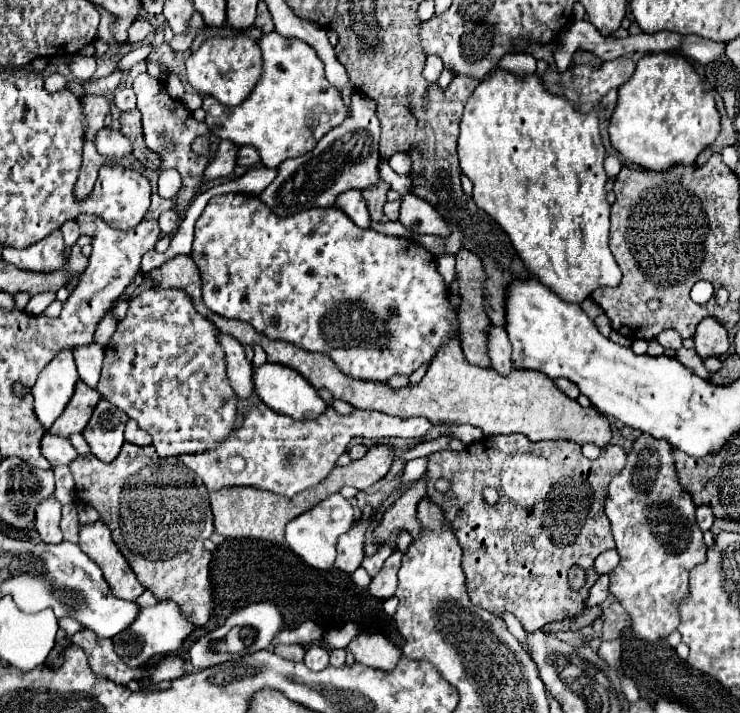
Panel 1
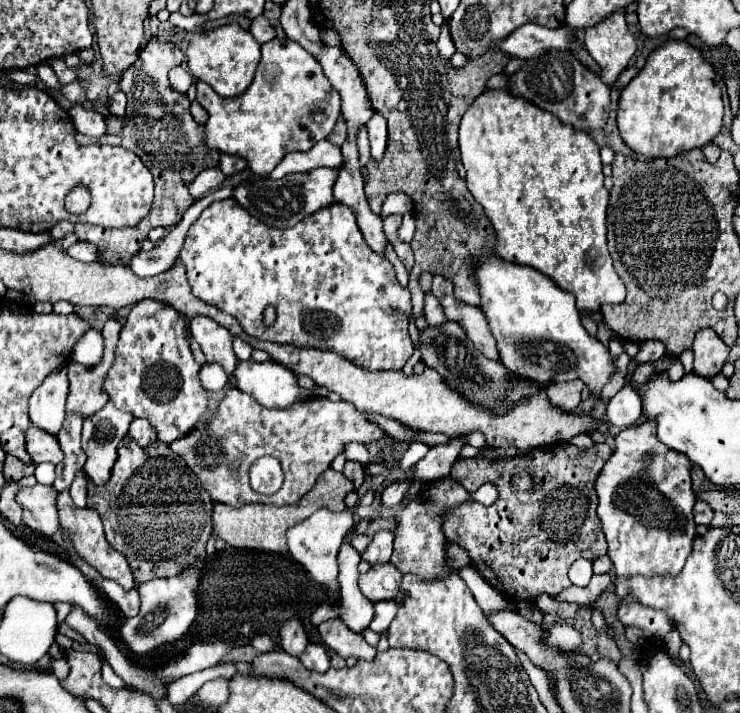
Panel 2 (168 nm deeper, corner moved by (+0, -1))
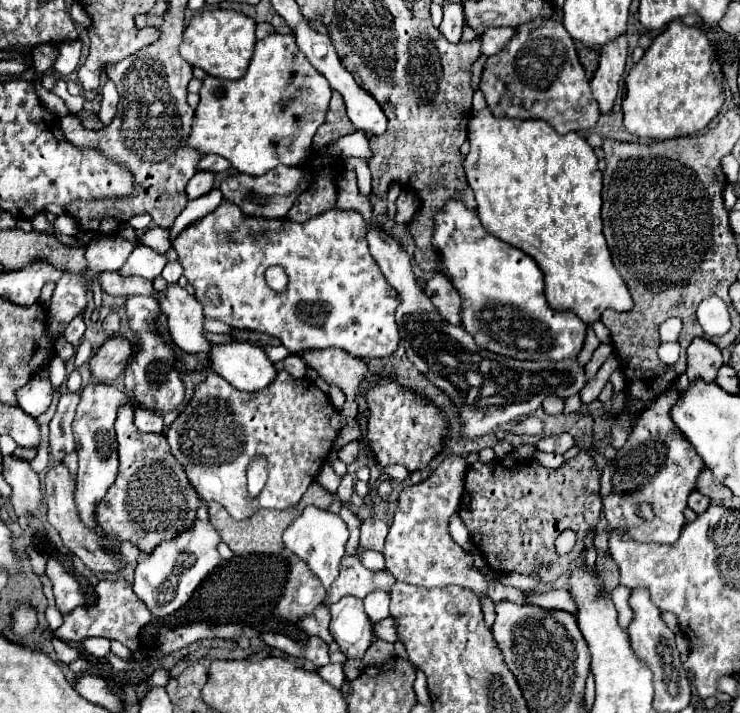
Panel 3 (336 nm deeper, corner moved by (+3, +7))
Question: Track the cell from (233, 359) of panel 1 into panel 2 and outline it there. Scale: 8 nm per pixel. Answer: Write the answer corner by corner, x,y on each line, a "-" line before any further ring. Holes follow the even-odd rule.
194,316
190,318
192,338
200,344
208,362
218,362
228,376
234,374
238,358
232,350
232,334
216,324
212,318

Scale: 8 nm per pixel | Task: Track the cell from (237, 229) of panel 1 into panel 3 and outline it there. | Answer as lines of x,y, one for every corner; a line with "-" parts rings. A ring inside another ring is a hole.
223,200
213,212
209,212
207,216
195,220
193,224
189,224
173,242
173,248
179,256
179,262
183,266
183,276
187,278
187,282
195,288
195,298
203,304
203,310
205,310
205,316
207,318
213,318
213,320
221,320
233,328
245,328
245,330
255,330
255,332
265,332
265,334
271,334
275,338
281,340
281,344
285,348
289,348
289,334
327,334
327,348
343,348
347,350
351,356
357,356
357,358
385,358
385,356
391,356
397,346
399,346
399,332
397,332
397,322
395,322
395,310
399,306
399,292
387,282
387,278
383,276
383,272
379,270
379,266
375,264
373,256
369,254
369,248
367,248
367,240
365,240
365,220
363,216
359,216
359,212
355,210
339,210
339,208
333,208
333,210
327,210
325,214
319,214
303,224
297,224
297,222
291,222
289,218
253,218
253,216
247,216
243,214
235,204
231,204
229,200
-
269,266
283,266
287,276
289,276
289,288
285,290
285,294
275,294
267,288
265,284
265,270
-
209,284
217,284
219,292
221,292
221,306
215,308
215,304
211,304
207,298
205,298
205,290

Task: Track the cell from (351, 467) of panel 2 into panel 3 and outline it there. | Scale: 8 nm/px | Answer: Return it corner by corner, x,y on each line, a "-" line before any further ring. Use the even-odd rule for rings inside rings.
347,472
345,476
343,476
343,480
341,480
341,486
339,486
339,490
337,490
337,496
339,496
339,500
341,502
347,502
349,498
351,498
351,494
353,494
353,478
351,478
351,474

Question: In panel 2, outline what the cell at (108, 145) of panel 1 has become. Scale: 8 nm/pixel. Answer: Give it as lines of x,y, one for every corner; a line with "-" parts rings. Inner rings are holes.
80,104
72,106
70,110
70,118
72,118
72,124
74,124
74,130
76,132
84,132
86,136
92,136
92,138
100,138
106,134
106,124
104,124
104,116
96,110
86,110
82,108

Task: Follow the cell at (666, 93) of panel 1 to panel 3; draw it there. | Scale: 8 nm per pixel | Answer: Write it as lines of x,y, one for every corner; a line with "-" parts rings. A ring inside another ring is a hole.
673,20
653,40
645,56
627,74
625,98
621,106
623,106
623,124
637,138
667,140
667,138
699,134
721,112
721,106
723,106
721,66
715,60
715,54
707,36
697,26
685,26
681,20

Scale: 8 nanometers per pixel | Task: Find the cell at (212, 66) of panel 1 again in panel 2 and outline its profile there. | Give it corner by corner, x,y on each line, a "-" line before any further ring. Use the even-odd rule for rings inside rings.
226,24
214,30
200,30
194,32
188,50
188,70
196,80
202,80
214,88
216,94
222,98
232,98
242,94
256,72
260,62
260,44
254,40
250,30
244,30
240,24

